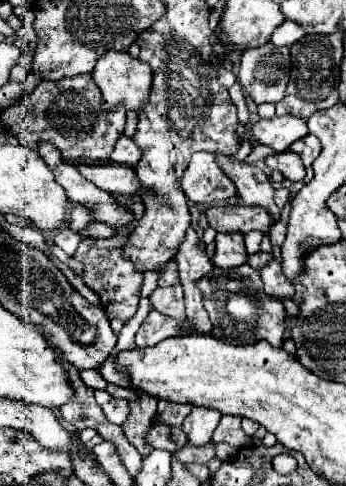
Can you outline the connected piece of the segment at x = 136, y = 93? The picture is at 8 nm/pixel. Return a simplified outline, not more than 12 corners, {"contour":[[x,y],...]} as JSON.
{"contour":[[110,49],[92,79],[102,109],[138,111],[152,69],[128,51]]}

